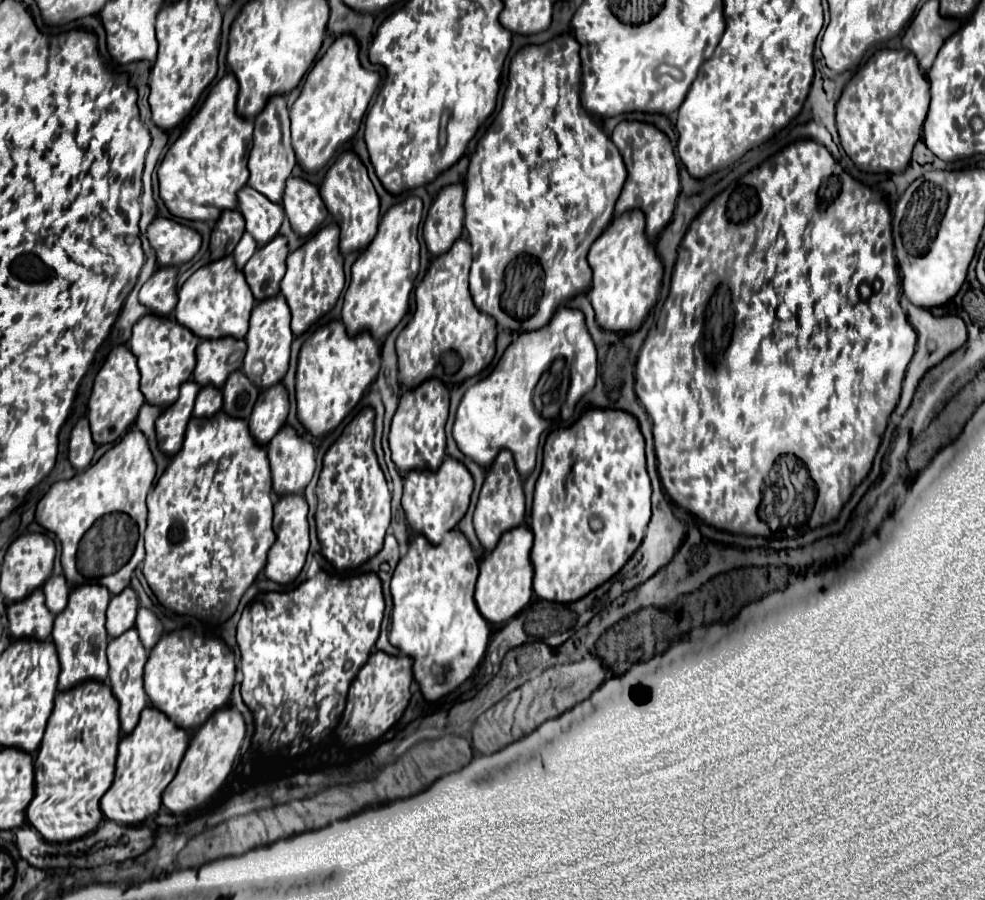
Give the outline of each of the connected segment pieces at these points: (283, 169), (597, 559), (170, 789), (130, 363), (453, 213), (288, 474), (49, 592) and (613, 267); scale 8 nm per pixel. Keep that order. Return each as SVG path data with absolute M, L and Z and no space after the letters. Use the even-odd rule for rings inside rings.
M281 95L271 97L269 103L267 103L267 107L255 119L253 147L249 151L249 171L251 171L251 177L249 177L247 185L253 187L253 189L257 189L259 193L263 193L273 203L279 203L283 199L285 181L289 179L291 169L295 165L291 149L287 147L285 137L283 137L283 129L281 129L281 121L285 121L285 119L289 119L285 99Z
M591 409L577 423L573 423L571 427L557 429L557 431L549 433L549 437L545 441L545 447L543 447L543 469L541 469L541 475L539 475L537 485L535 485L535 499L533 499L533 511L531 511L531 531L535 535L535 543L533 543L533 551L531 551L531 561L533 561L533 569L535 569L535 577L533 577L535 595L545 599L545 601L557 601L557 603L579 601L581 597L585 597L587 593L591 593L593 589L597 589L599 585L609 581L629 561L629 557L637 551L637 547L643 541L649 519L651 519L651 481L649 481L649 475L647 475L647 469L645 469L645 441L643 441L643 435L639 431L637 419L633 419L633 415L629 415L625 411L597 411L597 409ZM631 489L635 491L635 509L631 509L629 503L627 503L627 497L629 497ZM595 515L603 519L603 529L601 531L593 531L589 527L589 519L595 517Z
M225 707L225 709L215 711L191 739L189 749L179 765L175 779L163 791L163 805L171 813L179 815L179 813L185 813L205 803L223 785L223 781L231 773L233 761L241 749L243 737L245 737L245 721L235 707Z
M119 345L109 353L103 367L99 369L95 383L93 383L91 397L89 397L87 417L89 417L89 423L91 423L93 441L97 445L105 445L105 443L113 443L119 437L123 437L127 433L127 429L135 423L137 413L139 413L143 403L145 403L145 397L139 391L137 359L125 345Z
M457 183L443 187L433 201L423 227L423 239L431 255L447 253L451 245L461 237L465 217L463 197L465 189L461 183Z
M285 425L267 445L273 473L273 491L277 495L303 493L315 471L315 449L299 437L291 425Z
M53 575L47 579L43 585L43 593L47 597L47 607L53 615L61 613L67 607L67 597L69 597L69 585L63 575Z
M635 209L615 217L603 235L591 245L589 265L593 269L589 301L595 309L597 325L605 331L635 333L657 303L663 279L663 265L657 259L655 247L645 237L643 211Z

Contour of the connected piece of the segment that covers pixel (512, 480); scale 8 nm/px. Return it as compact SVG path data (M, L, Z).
M501 451L487 471L487 477L485 477L485 483L477 501L477 509L473 515L473 525L475 525L481 545L487 551L493 551L501 535L513 527L519 527L523 523L523 517L525 517L525 495L523 495L521 477L515 469L515 463L509 451Z

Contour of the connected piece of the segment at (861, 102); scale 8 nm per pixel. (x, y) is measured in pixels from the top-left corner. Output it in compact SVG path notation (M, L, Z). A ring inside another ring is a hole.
M881 49L877 51L865 67L861 67L853 79L843 89L843 95L837 103L837 129L841 137L841 145L851 161L869 173L901 173L907 169L911 161L911 151L915 143L921 139L923 121L929 111L929 81L919 69L917 59L909 51L895 51L895 49Z

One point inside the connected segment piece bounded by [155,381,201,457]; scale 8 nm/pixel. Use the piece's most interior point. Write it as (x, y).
(171, 424)

